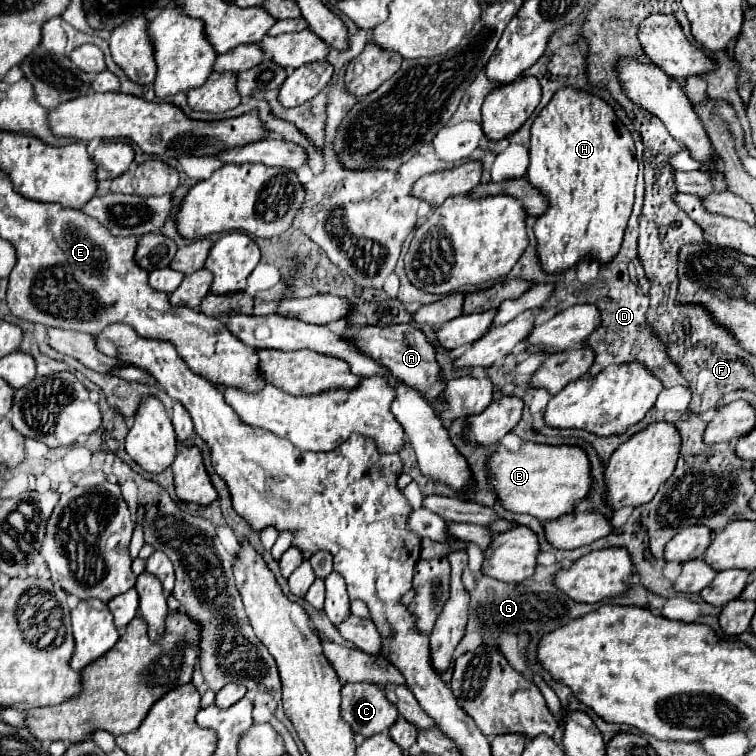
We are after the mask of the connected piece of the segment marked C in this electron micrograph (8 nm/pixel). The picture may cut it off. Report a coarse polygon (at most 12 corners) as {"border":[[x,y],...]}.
{"border":[[376,683],[342,687],[342,717],[354,733],[388,731],[398,709]]}

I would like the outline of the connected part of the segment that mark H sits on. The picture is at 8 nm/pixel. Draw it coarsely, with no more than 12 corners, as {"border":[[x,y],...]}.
{"border":[[562,87],[530,135],[544,271],[612,261],[638,173],[604,99]]}

